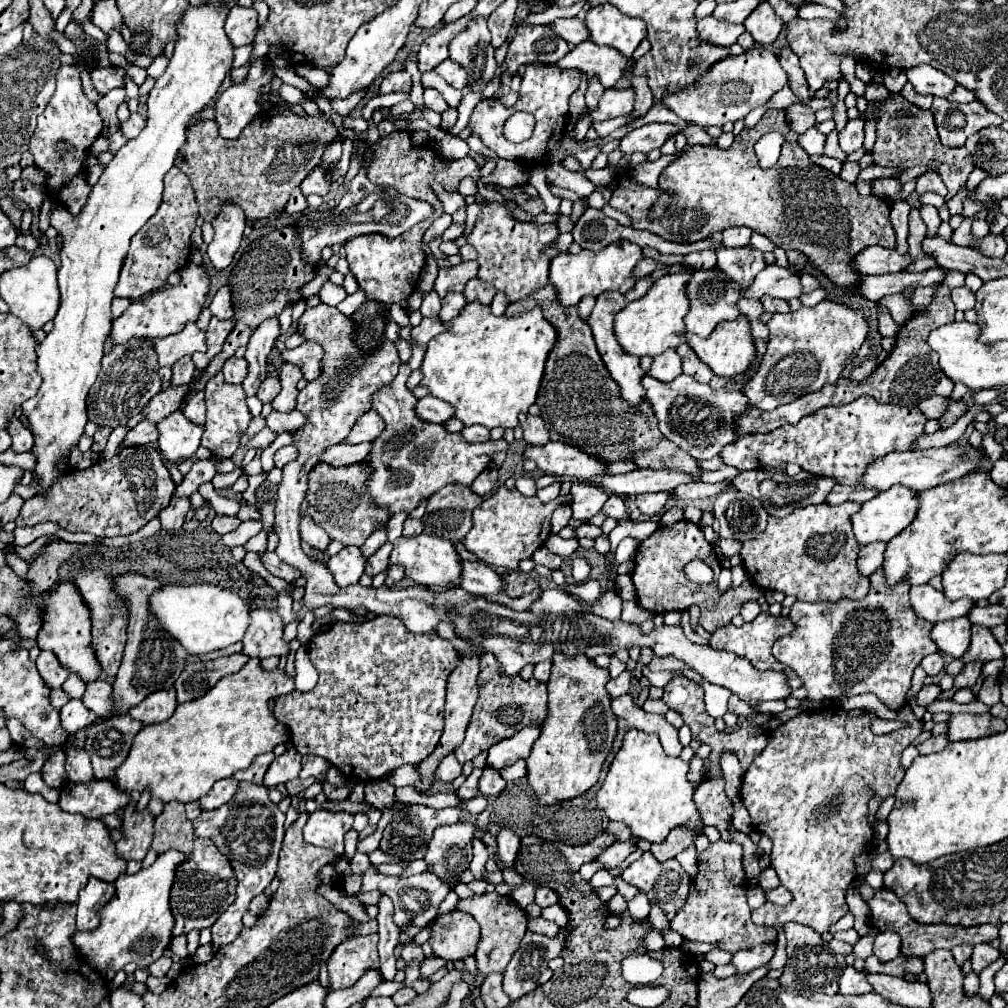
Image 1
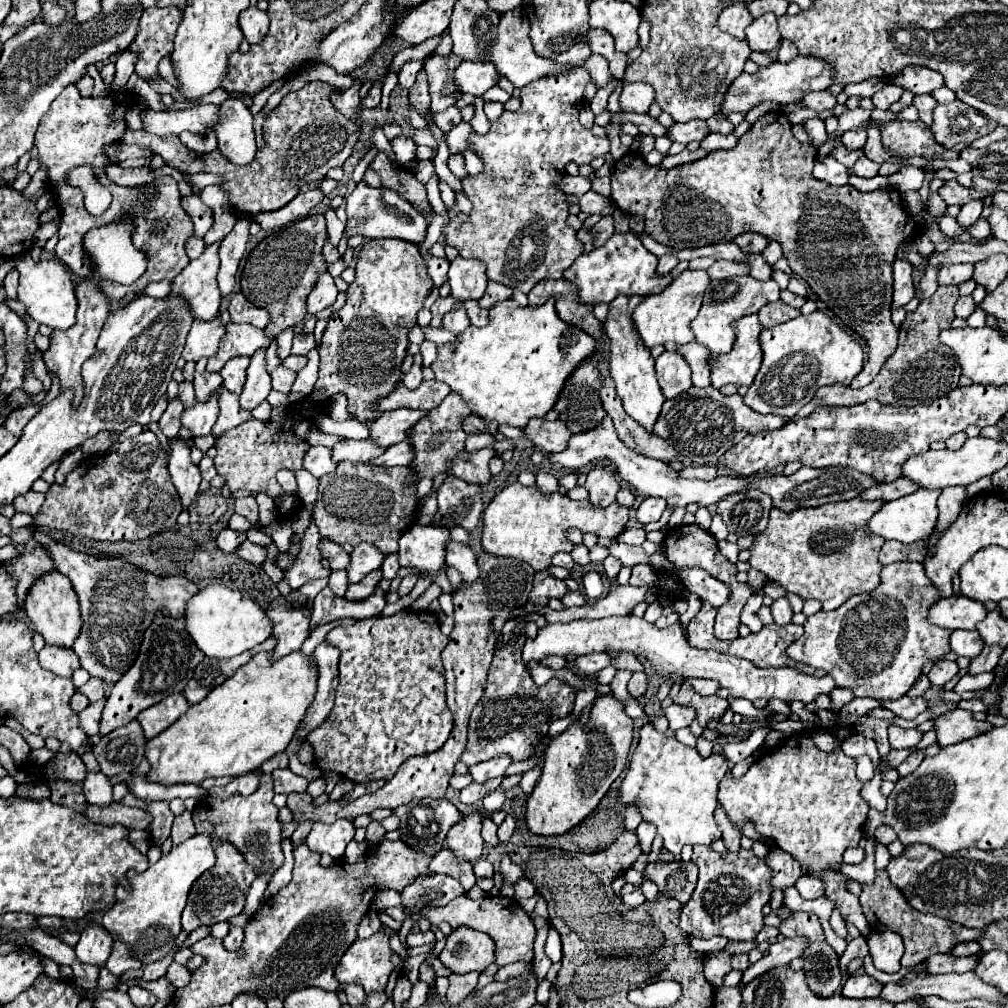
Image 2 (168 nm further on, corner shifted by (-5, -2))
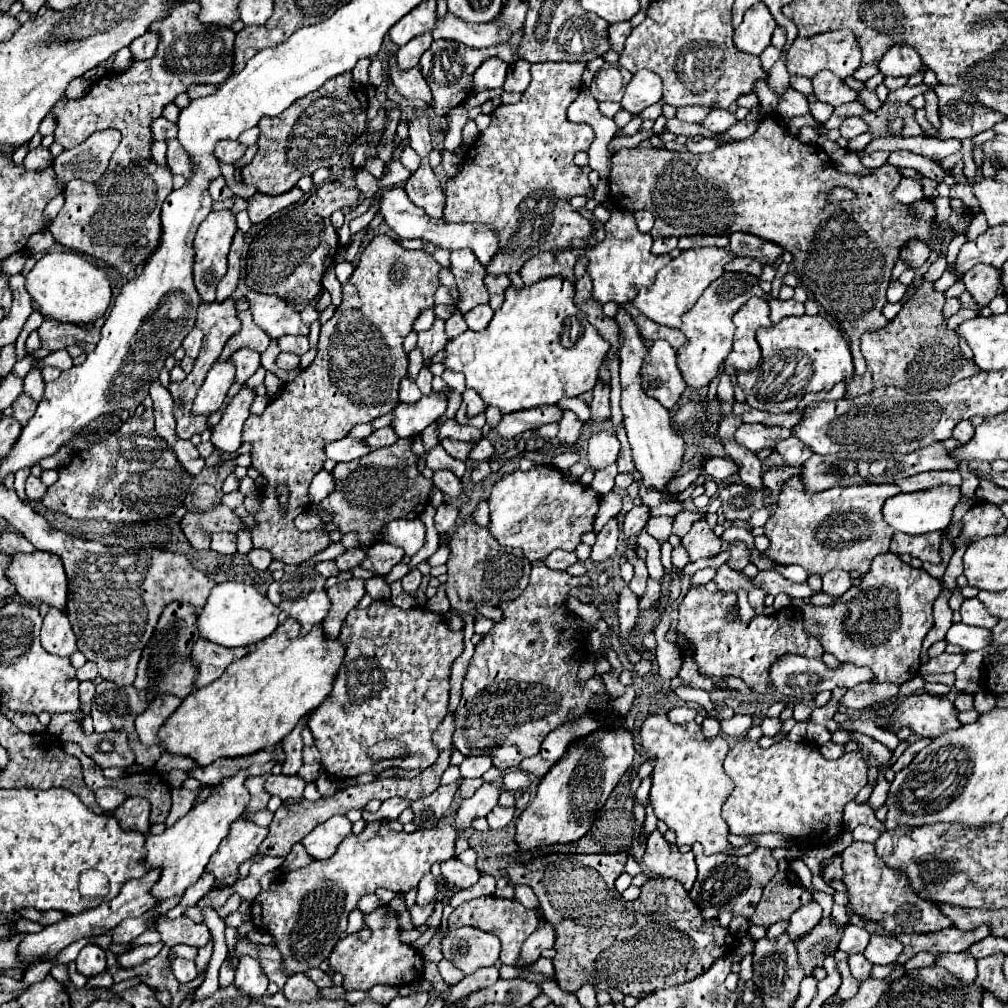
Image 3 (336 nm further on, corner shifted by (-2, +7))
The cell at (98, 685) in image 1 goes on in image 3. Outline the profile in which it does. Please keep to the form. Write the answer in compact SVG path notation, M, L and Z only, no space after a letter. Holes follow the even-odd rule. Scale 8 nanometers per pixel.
M86 661L80 669L78 669L78 679L80 681L94 681L94 677L98 675L96 671L96 665L92 661Z

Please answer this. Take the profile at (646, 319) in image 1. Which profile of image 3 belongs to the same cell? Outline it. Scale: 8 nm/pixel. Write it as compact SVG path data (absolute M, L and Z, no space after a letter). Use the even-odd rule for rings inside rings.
M696 247L682 251L676 259L672 259L668 265L664 265L658 271L656 281L650 289L638 293L638 297L634 299L634 307L640 309L654 323L678 329L682 325L680 317L694 307L694 303L702 297L704 289L724 273L724 265L732 259L734 253L730 249L720 249L720 247Z

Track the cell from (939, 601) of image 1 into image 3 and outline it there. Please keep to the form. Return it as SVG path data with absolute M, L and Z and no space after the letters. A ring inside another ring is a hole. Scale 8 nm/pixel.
M966 599L962 603L960 615L962 615L962 623L978 625L978 627L984 627L984 629L992 629L998 623L996 615L990 615L986 611L986 607L982 605L982 601L978 601L978 599Z

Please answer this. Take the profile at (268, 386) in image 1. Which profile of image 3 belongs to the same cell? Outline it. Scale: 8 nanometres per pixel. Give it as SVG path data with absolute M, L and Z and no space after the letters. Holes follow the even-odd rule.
M280 353L280 355L278 355L278 359L276 359L276 365L278 365L278 367L282 367L282 369L286 369L286 371L296 369L296 367L298 367L298 363L300 363L300 357L298 357L298 355L294 355L294 353Z

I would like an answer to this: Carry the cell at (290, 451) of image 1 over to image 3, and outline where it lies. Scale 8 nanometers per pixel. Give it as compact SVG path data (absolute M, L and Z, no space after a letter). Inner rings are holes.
M344 437L340 441L328 443L324 449L328 459L334 459L334 461L354 461L358 457L368 455L370 451L372 449L366 447L364 439L354 439L354 437Z

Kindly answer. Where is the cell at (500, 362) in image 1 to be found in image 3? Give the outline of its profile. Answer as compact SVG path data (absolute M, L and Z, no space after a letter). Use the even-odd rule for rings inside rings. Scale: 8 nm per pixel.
M562 277L542 279L522 289L508 287L502 309L498 309L484 331L464 331L446 343L444 367L464 373L466 383L486 405L498 407L504 415L540 405L554 405L564 397L578 397L590 391L598 379L598 369L610 351L610 343L590 325L586 315L574 305L574 285Z

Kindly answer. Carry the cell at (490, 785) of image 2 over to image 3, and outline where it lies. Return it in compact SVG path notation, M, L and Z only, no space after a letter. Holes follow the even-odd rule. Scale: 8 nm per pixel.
M464 779L462 785L460 785L460 795L462 795L464 799L470 797L470 795L474 795L474 791L476 791L482 783L484 783L482 779Z

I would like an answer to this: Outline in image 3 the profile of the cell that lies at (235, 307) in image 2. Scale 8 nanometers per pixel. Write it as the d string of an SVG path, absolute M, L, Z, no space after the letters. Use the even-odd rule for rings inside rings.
M250 291L246 295L250 301L250 311L254 313L254 323L262 327L272 339L282 335L308 335L310 325L302 323L300 313L292 303L278 299L278 295L262 295Z

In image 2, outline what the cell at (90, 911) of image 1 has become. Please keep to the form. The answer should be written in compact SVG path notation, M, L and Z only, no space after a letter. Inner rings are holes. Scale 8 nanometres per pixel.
M89 922L83 930L81 930L81 940L75 946L75 954L81 962L85 964L97 964L103 966L105 960L109 958L113 948L113 938L111 934L97 922Z

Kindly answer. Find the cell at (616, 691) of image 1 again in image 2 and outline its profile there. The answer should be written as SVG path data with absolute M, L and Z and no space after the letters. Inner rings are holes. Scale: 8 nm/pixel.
M633 672L627 688L629 688L629 692L631 692L635 698L639 698L639 696L643 696L643 692L646 692L647 685L648 679L645 672Z

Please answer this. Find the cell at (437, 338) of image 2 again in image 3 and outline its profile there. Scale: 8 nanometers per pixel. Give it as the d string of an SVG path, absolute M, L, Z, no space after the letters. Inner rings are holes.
M457 312L453 314L446 322L446 332L450 338L462 334L468 329L464 316Z

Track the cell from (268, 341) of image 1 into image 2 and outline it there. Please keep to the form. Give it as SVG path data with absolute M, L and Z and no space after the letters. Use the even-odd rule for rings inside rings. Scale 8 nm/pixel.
M261 350L251 356L251 364L247 368L247 382L241 392L241 408L245 410L253 410L271 392L271 376L267 372L265 354L267 350Z

